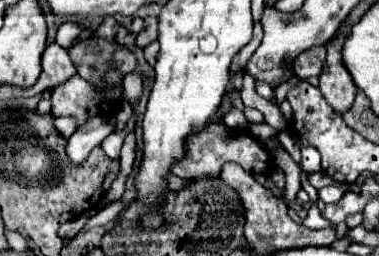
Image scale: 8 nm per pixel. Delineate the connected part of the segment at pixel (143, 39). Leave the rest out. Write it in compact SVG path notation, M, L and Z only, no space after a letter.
M155 16L145 18L145 28L137 36L137 46L139 48L145 48L147 44L151 44L151 42L155 42L159 38L157 26L159 26L159 18L155 18Z

